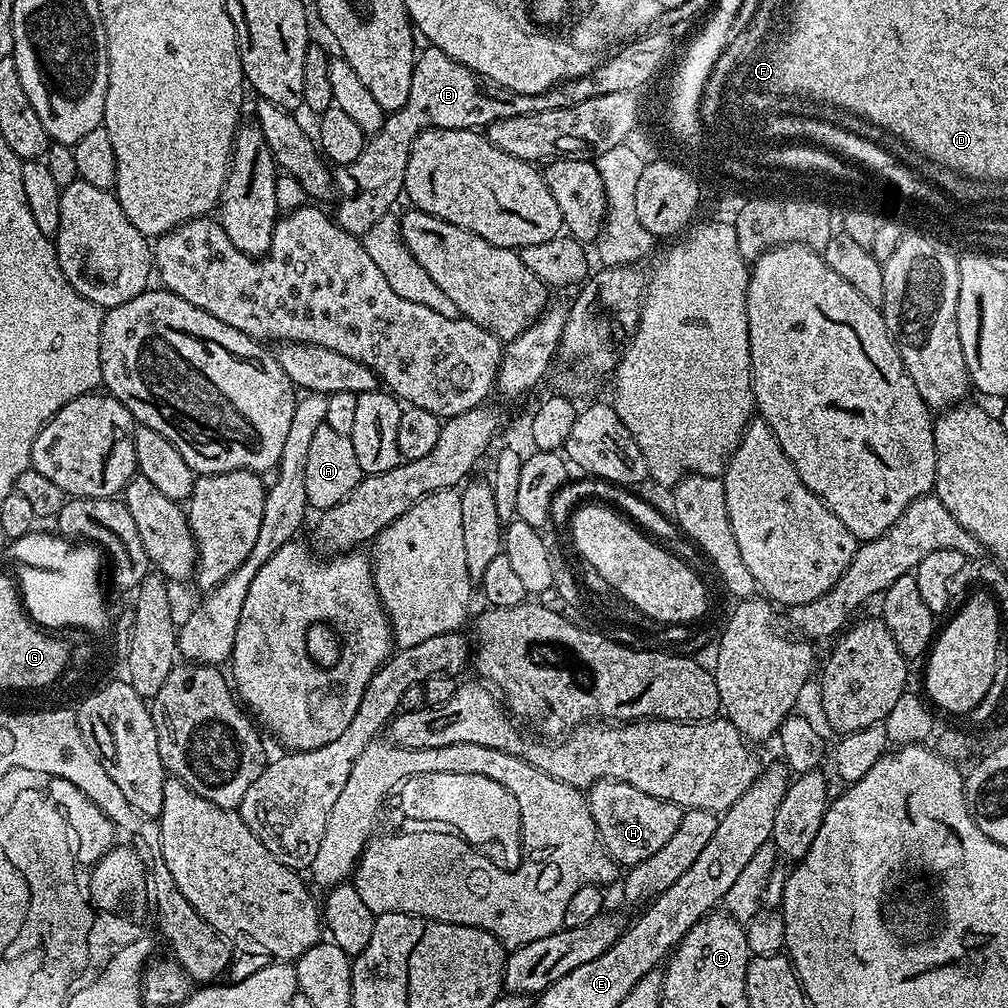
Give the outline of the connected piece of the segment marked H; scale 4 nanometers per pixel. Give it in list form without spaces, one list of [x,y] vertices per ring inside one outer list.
[[[599,780],[587,789],[586,795],[600,841],[620,866],[635,866],[658,854],[674,838],[674,830],[678,830],[685,813],[674,802],[659,800],[623,782]]]

